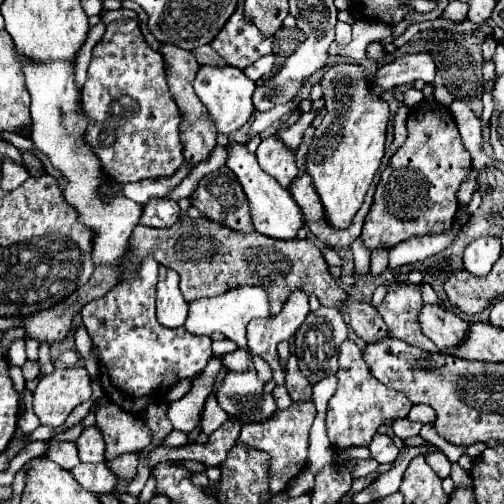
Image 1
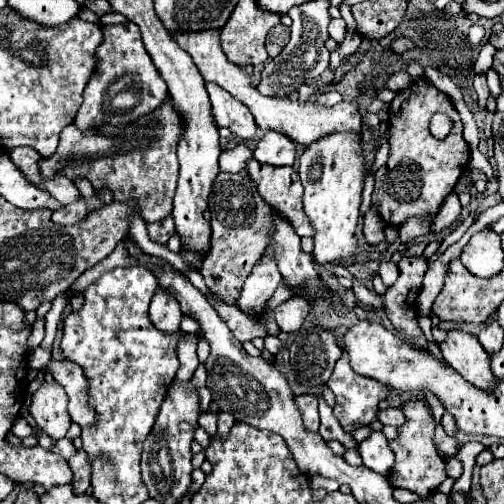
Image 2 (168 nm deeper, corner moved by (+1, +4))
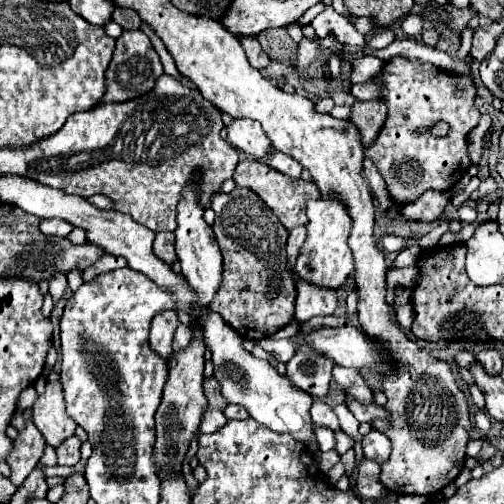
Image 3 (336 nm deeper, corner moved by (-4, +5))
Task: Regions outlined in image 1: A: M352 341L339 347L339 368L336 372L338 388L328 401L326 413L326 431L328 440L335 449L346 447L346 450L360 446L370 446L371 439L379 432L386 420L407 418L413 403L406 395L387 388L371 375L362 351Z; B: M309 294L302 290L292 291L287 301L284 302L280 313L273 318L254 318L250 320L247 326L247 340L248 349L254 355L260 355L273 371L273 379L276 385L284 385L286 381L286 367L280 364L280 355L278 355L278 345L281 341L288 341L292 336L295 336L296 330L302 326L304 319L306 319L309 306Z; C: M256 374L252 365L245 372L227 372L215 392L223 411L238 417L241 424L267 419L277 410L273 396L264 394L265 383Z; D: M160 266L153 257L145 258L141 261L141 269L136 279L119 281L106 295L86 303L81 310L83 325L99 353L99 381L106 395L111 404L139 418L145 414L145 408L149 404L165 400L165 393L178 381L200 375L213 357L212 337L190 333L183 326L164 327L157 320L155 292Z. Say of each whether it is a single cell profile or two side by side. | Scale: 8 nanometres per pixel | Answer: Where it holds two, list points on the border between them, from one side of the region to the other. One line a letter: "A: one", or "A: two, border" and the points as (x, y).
A: one
B: one
C: one
D: one

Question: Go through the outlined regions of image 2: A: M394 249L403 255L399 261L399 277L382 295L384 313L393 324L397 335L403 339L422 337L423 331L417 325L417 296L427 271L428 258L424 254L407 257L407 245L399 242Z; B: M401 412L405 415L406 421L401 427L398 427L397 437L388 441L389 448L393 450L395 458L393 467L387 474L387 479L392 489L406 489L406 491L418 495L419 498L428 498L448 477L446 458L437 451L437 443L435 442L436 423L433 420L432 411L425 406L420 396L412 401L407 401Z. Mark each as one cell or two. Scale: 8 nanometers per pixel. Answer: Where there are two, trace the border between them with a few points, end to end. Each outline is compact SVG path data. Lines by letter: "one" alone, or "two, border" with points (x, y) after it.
A: one
B: one

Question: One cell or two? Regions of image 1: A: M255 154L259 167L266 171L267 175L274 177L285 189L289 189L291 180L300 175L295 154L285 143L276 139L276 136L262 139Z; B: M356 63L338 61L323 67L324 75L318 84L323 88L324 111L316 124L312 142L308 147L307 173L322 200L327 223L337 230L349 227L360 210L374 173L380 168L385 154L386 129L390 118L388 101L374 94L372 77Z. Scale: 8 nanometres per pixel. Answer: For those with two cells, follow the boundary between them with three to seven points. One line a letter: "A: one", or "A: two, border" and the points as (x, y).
A: one
B: one

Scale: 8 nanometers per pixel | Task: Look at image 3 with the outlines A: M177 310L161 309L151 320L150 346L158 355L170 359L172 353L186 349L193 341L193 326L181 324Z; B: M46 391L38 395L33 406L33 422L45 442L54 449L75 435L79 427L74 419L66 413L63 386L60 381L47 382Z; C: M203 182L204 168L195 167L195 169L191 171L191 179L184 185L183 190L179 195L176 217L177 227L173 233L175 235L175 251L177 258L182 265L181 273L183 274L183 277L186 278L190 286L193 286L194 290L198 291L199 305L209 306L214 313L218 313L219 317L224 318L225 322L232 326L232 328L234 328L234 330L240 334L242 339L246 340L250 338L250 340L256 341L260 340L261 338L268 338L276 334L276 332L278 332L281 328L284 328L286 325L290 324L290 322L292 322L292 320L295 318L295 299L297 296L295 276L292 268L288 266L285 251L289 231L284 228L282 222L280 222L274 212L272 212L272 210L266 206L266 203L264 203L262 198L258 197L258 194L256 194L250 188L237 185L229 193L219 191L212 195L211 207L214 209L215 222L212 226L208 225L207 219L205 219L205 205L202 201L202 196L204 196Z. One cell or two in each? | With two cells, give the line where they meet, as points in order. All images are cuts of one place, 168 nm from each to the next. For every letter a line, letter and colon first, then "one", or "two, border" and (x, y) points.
A: two, border (180, 324), (173, 334), (171, 342), (173, 352)
B: one
C: two, border (211, 226), (213, 236), (221, 253), (222, 270), (220, 280), (208, 305)

